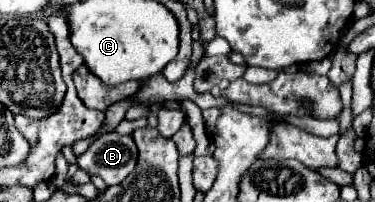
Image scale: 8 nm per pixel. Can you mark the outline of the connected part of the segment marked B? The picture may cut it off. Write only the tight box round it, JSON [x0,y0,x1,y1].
[77,132,137,186]

